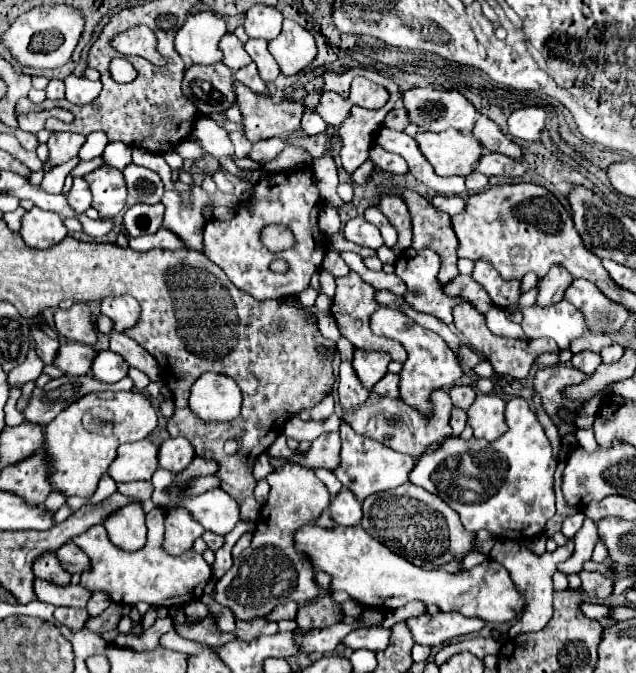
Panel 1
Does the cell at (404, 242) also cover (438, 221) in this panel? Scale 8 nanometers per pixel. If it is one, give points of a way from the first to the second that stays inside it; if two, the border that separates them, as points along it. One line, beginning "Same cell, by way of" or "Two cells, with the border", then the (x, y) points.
Two cells, with the border (382, 194), (399, 196), (406, 203), (406, 206), (408, 207), (411, 216), (411, 225), (413, 225), (413, 240), (411, 247)

